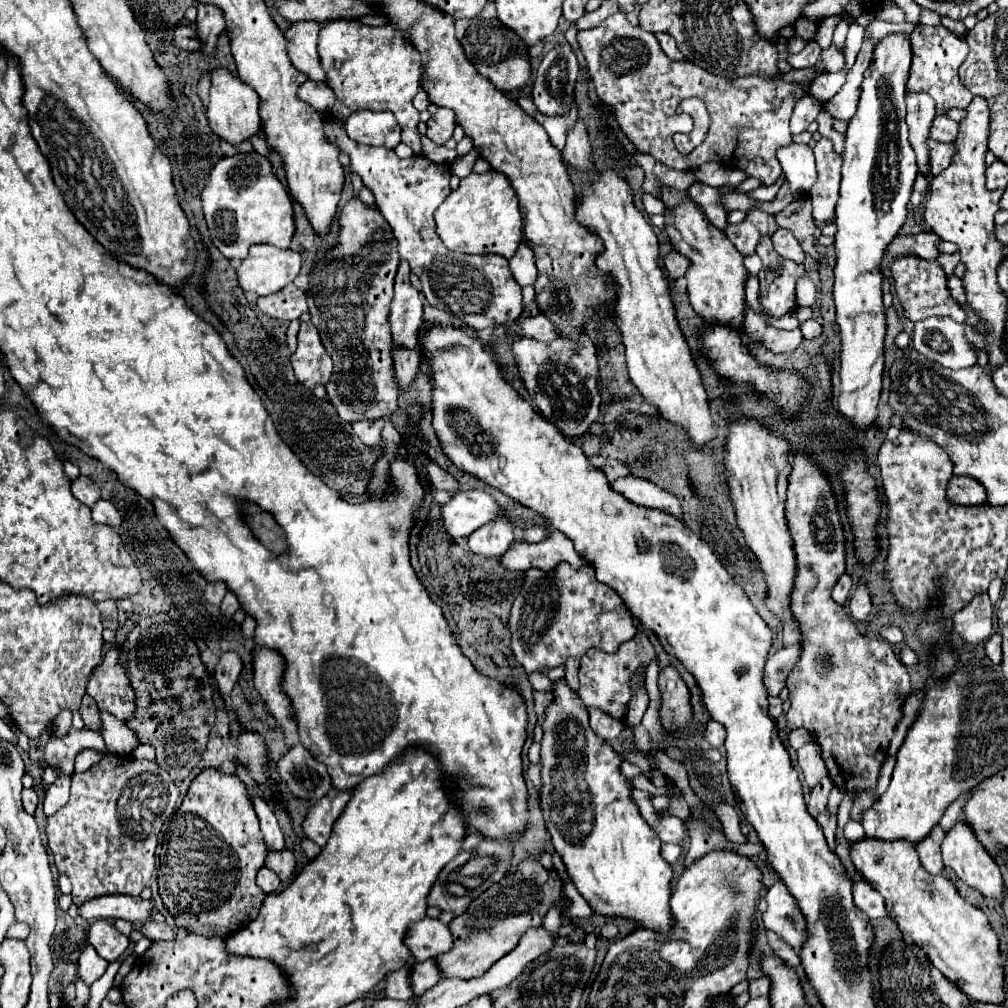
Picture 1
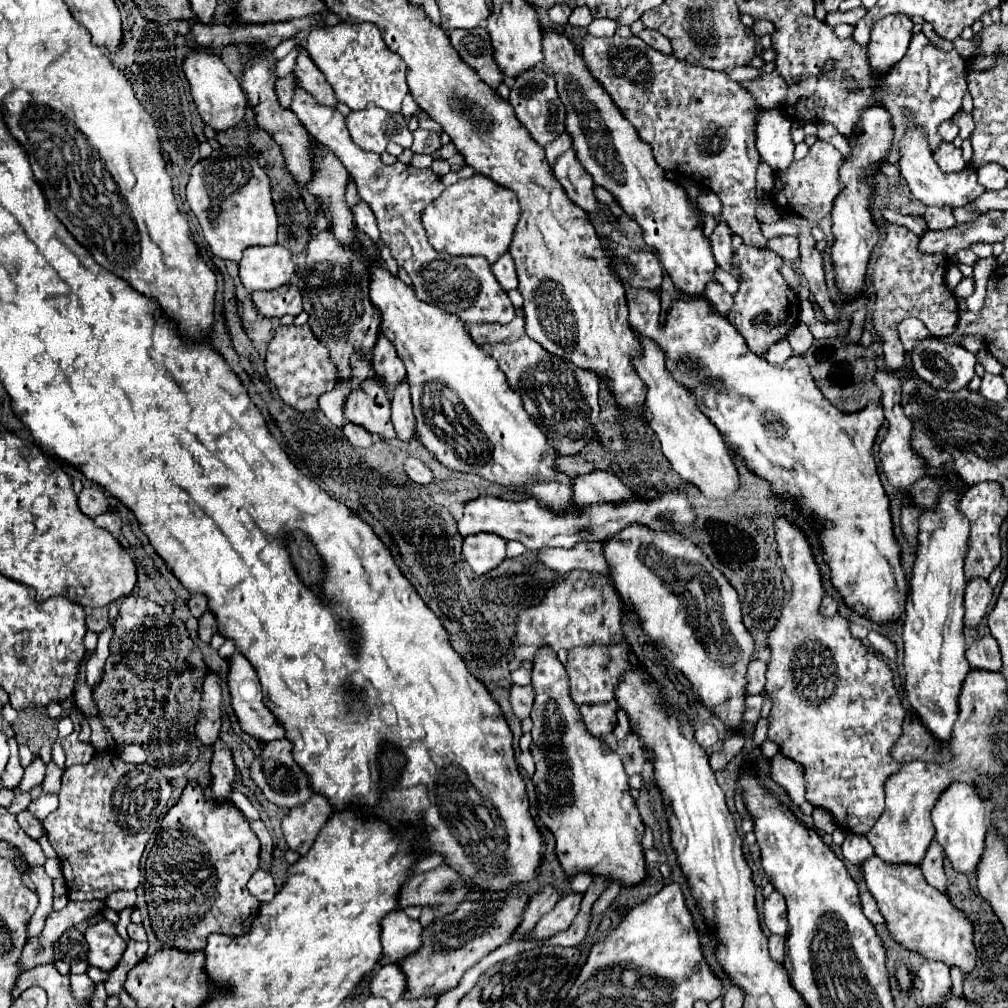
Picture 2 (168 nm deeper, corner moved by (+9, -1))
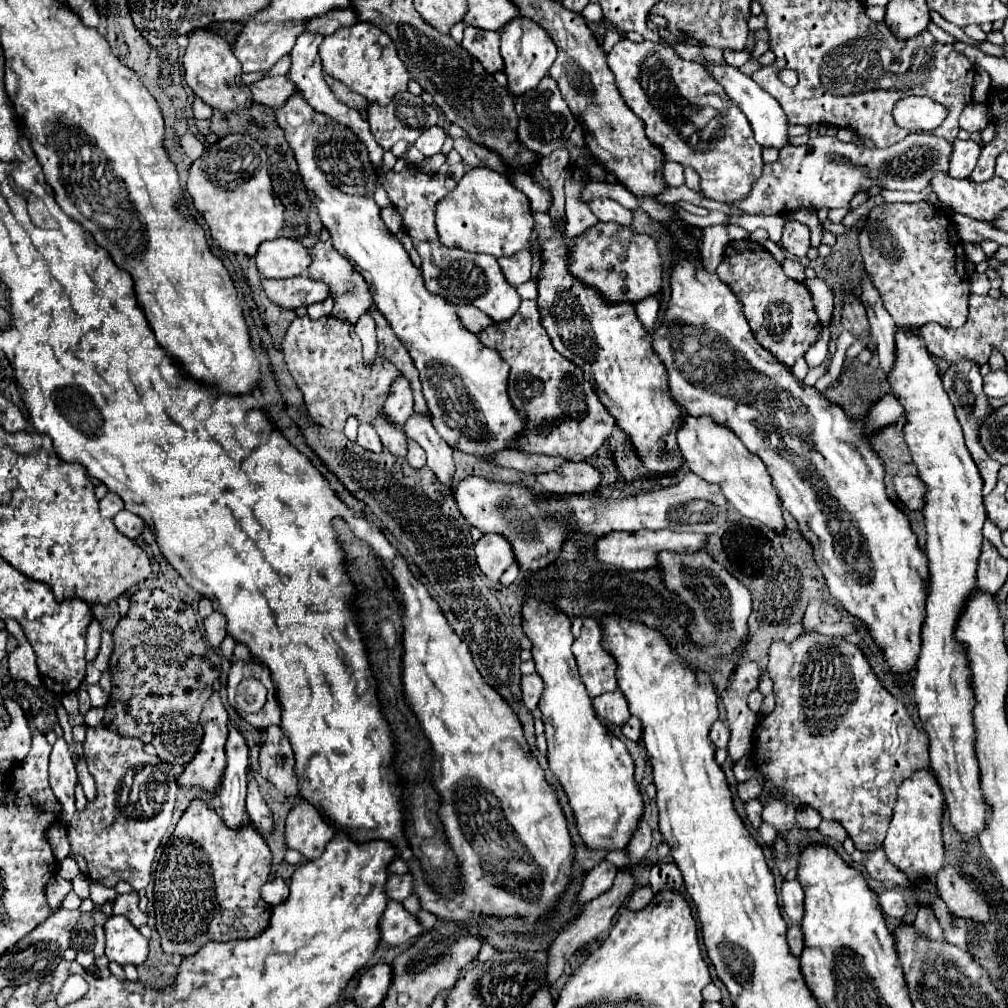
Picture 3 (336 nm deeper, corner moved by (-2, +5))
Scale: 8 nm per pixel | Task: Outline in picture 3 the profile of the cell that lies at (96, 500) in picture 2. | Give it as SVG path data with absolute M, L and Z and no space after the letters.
M108 492L108 494L100 500L100 514L102 514L102 516L106 516L106 518L116 516L122 508L124 508L122 498L118 498L118 496L116 496L116 494L112 494L112 492Z

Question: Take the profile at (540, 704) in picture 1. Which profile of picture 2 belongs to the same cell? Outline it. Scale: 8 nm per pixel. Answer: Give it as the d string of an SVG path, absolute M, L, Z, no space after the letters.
M513 686L511 688L511 696L509 696L509 702L511 702L511 708L513 708L513 714L523 720L529 716L531 712L531 706L533 706L533 688L531 686Z

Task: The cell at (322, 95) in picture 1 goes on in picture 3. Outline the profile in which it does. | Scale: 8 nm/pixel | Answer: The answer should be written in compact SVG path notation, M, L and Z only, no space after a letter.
M264 76L260 82L250 84L254 102L266 104L270 108L278 108L286 104L286 100L294 94L296 86L286 76Z

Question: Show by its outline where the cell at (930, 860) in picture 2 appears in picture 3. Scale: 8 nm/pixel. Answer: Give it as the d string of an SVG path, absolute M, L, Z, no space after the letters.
M946 864L936 878L938 894L946 902L948 910L964 920L974 922L986 922L988 920L988 902L980 896L976 888L972 888L960 872L956 872L954 866Z

